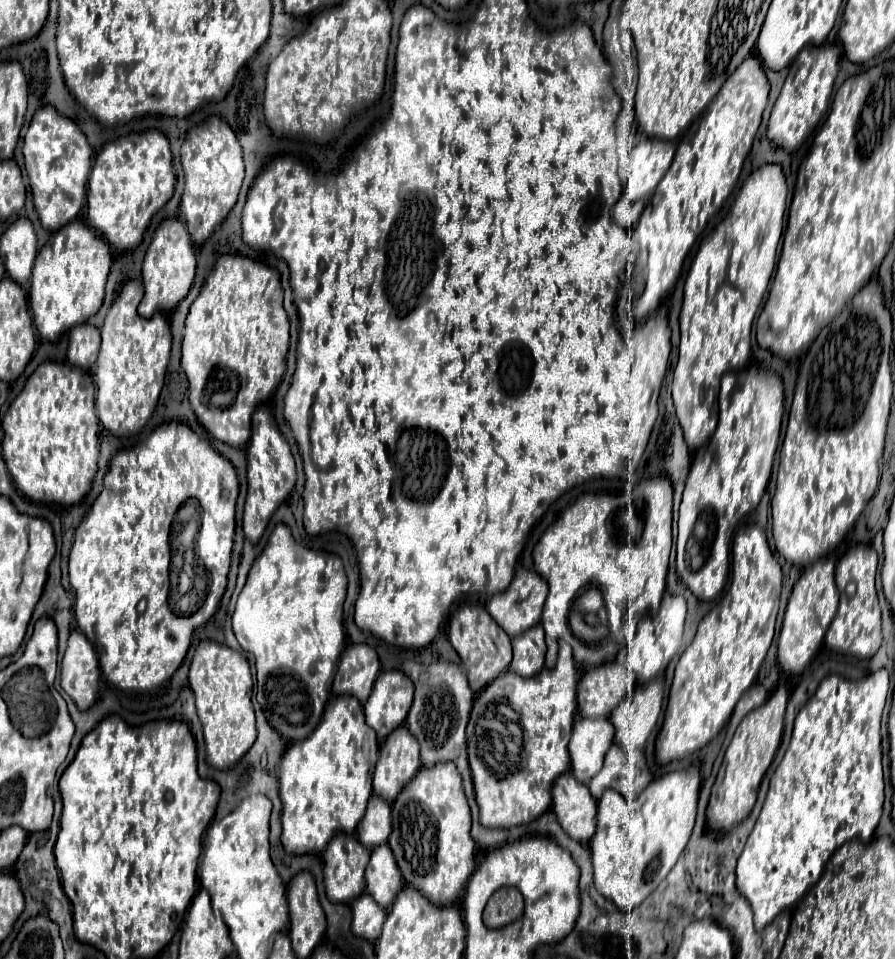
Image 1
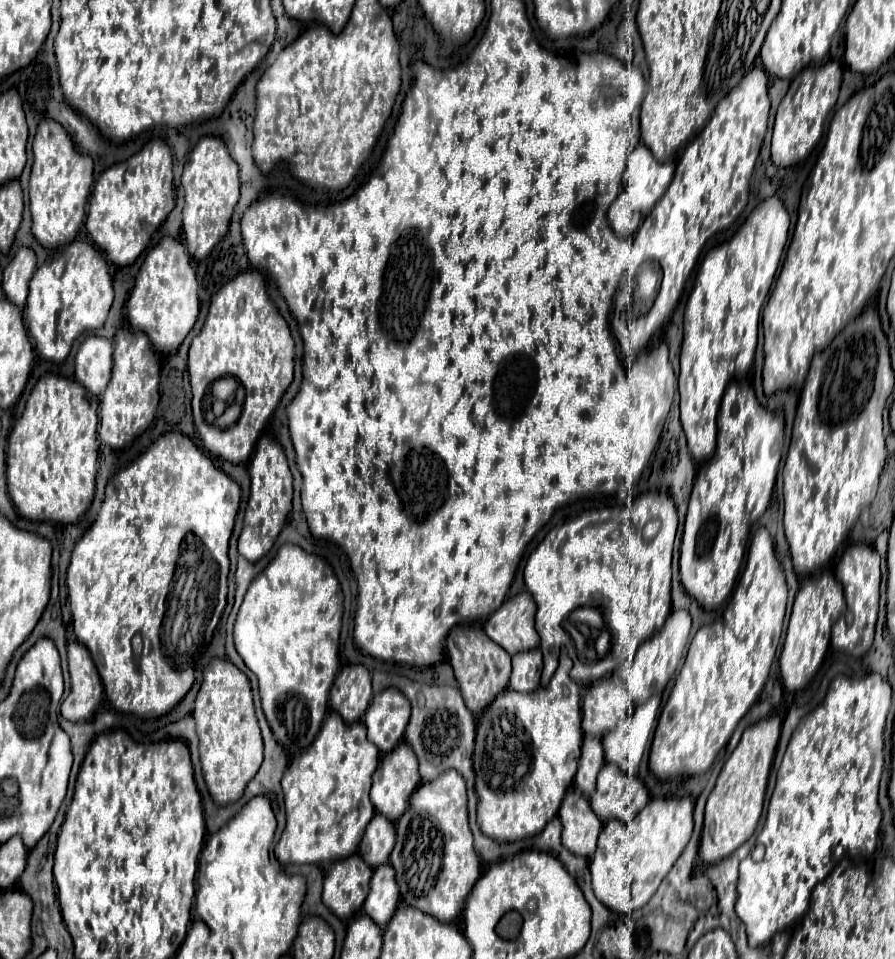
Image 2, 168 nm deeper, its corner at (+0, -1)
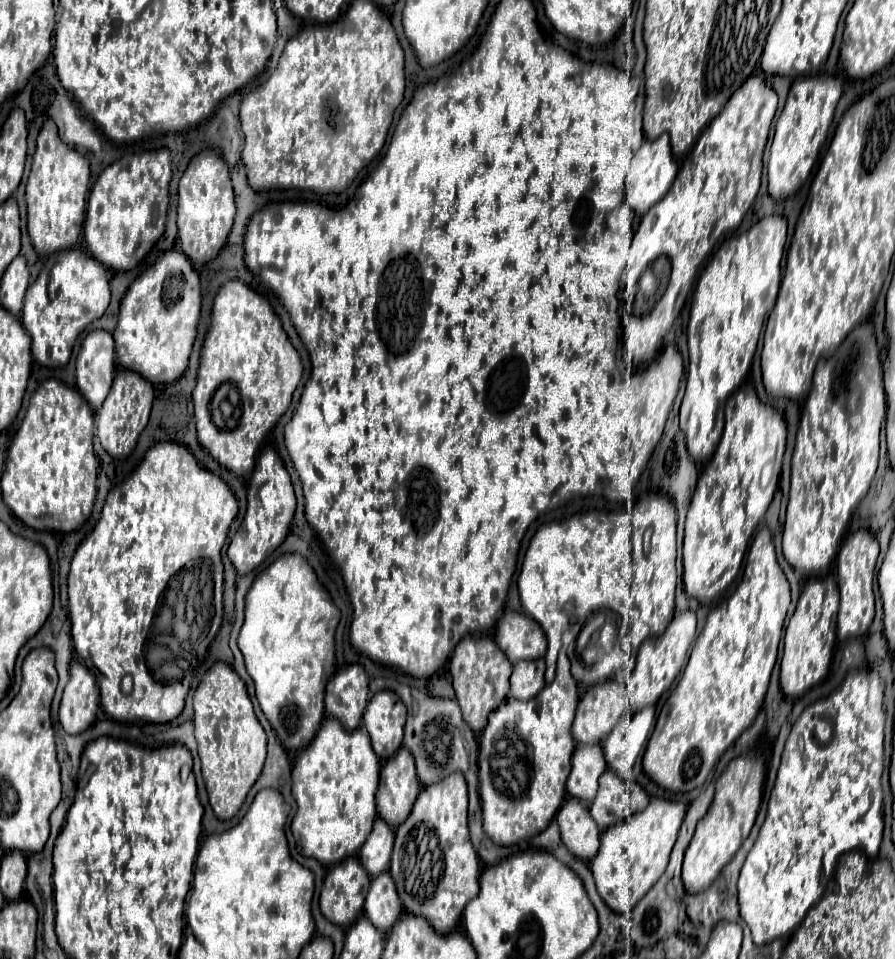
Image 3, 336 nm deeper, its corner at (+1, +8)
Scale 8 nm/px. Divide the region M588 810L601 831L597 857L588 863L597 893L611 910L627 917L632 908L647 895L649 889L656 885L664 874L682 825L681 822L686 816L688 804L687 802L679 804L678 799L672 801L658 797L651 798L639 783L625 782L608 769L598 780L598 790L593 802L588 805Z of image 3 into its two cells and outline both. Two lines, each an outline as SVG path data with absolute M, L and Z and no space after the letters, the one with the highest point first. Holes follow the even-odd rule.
M608 769L598 780L598 790L588 810L602 832L645 810L650 799L639 783L625 782Z
M654 797L650 799L645 810L600 833L600 849L597 857L588 865L597 893L611 910L627 917L632 908L647 895L649 889L658 883L667 868L687 810L687 802L679 804L678 799L672 801Z

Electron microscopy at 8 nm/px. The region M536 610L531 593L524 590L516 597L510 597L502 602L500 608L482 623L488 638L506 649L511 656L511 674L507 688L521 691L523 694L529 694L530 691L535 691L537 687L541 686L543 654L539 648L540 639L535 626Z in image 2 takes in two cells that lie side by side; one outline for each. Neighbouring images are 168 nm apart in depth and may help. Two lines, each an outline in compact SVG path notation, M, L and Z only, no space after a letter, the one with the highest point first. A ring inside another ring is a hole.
M528 590L502 602L500 608L483 621L488 638L506 649L510 656L539 647L535 626L535 601Z
M541 648L519 651L511 656L511 674L507 688L529 694L541 686L543 654Z

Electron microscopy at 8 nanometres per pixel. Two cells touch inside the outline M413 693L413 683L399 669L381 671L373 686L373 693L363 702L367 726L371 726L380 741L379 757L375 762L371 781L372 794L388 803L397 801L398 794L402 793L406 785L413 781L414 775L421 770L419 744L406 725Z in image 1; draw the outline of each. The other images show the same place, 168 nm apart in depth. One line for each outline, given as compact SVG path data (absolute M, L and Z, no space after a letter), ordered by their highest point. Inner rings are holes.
M399 669L379 673L373 693L363 702L363 713L380 742L406 724L413 693L413 683Z
M403 724L380 742L371 781L372 794L382 801L394 803L419 770L421 760L417 738Z

